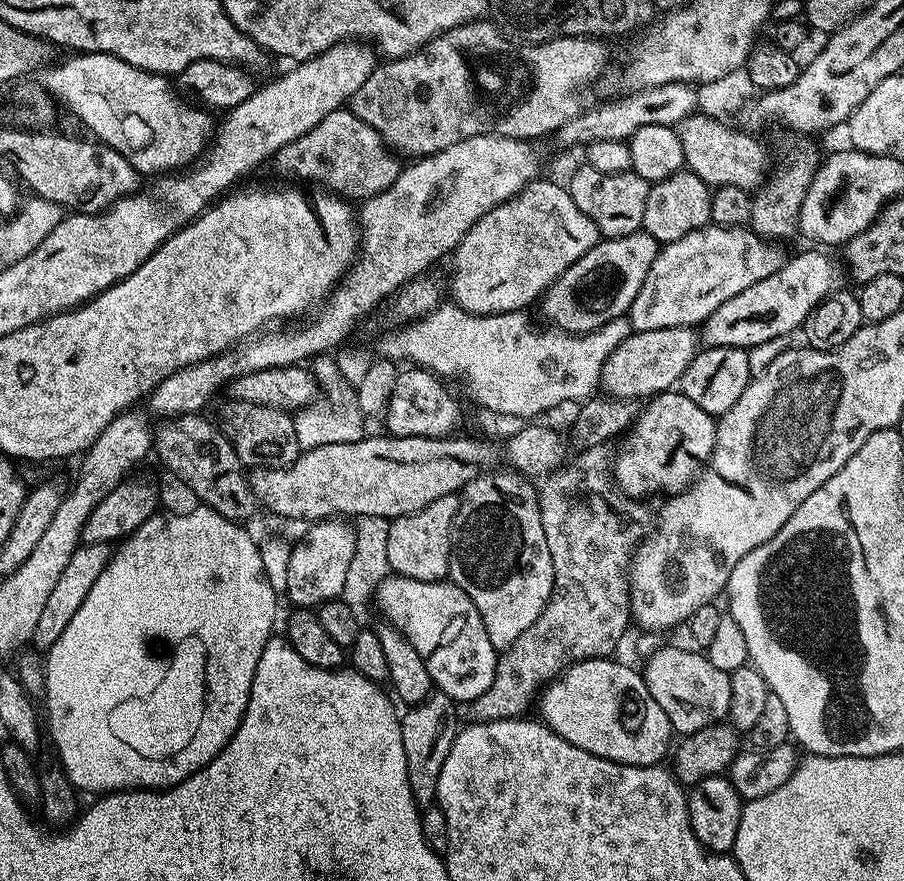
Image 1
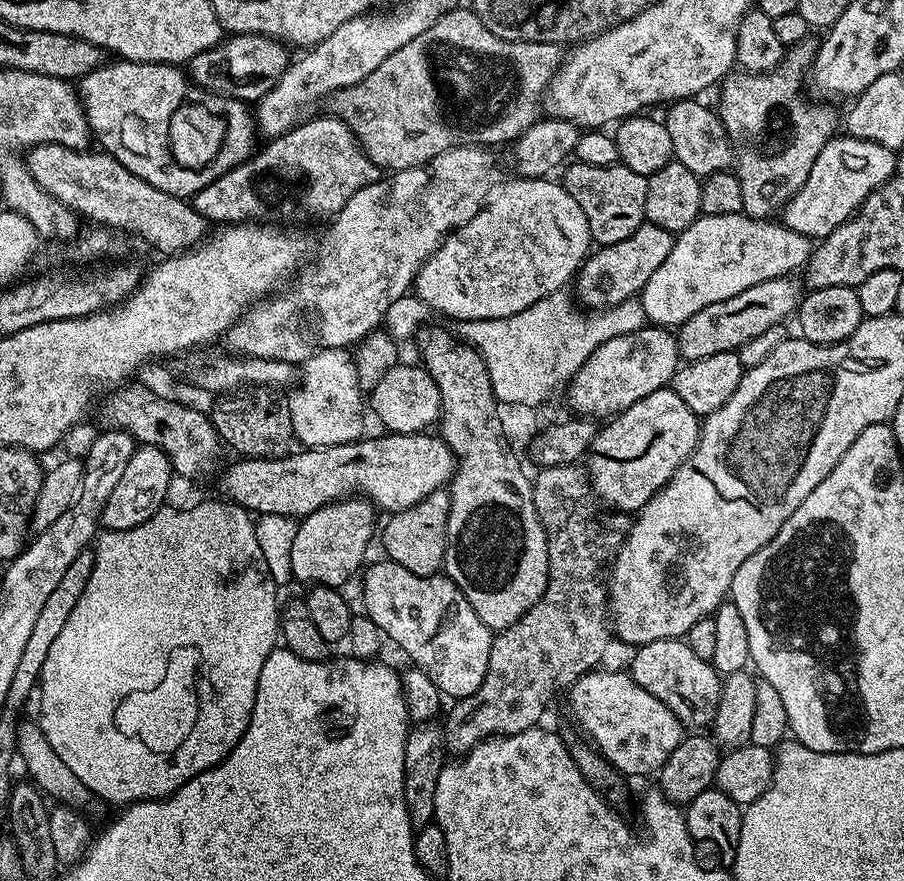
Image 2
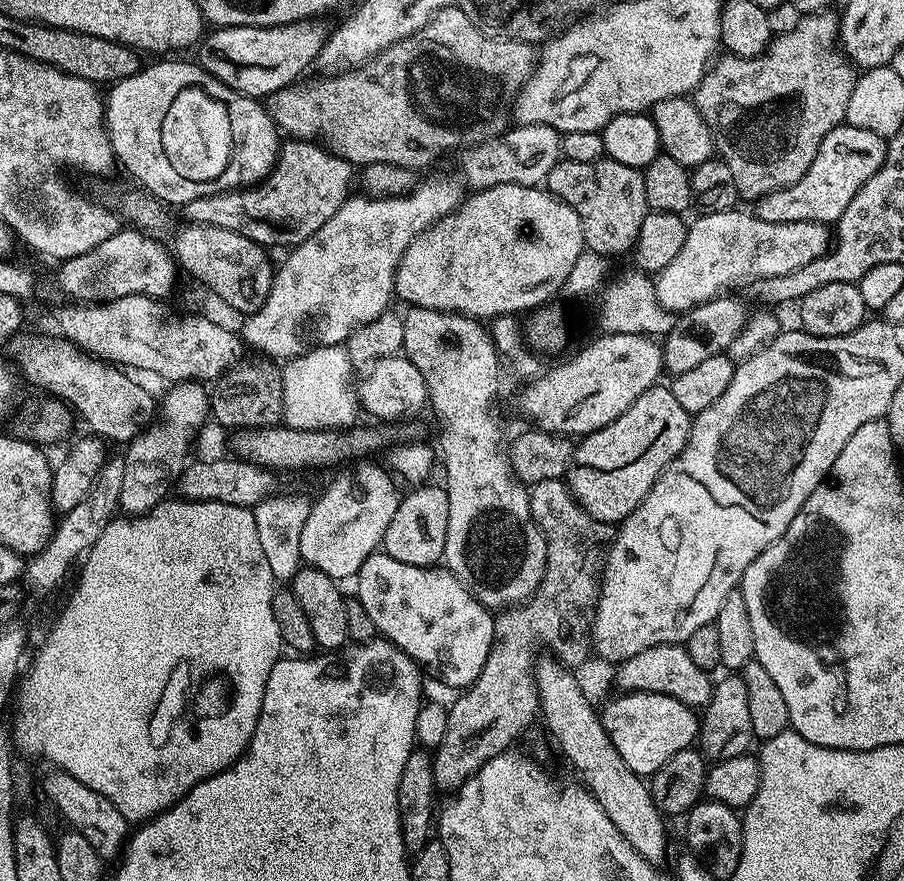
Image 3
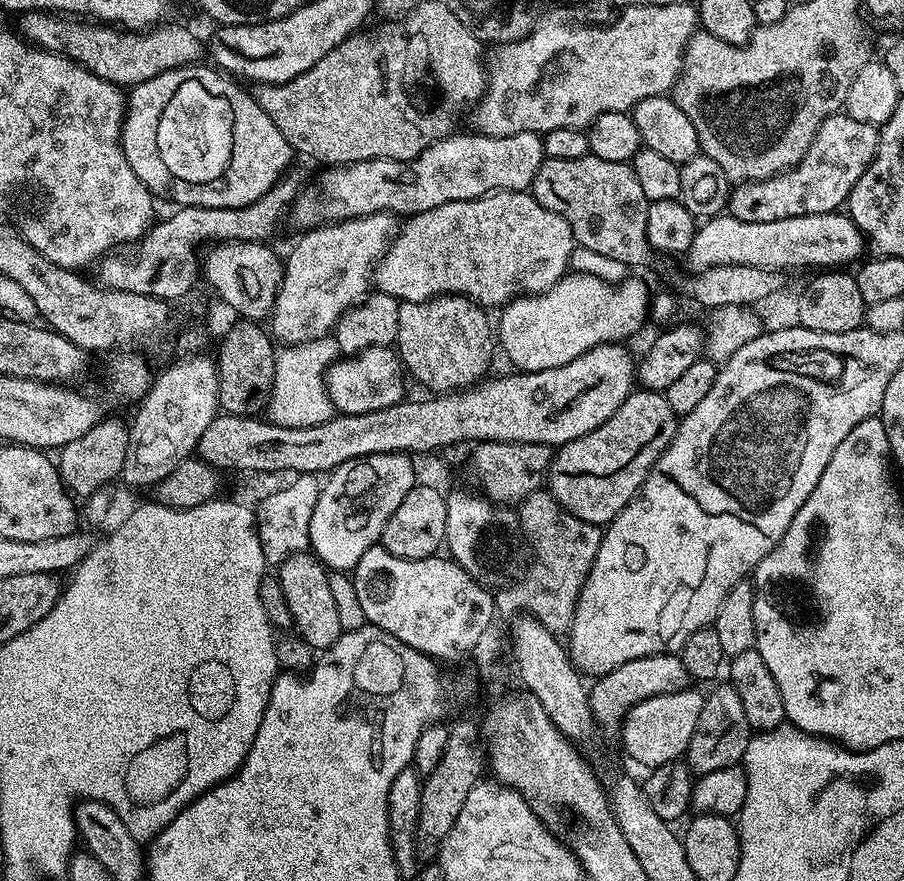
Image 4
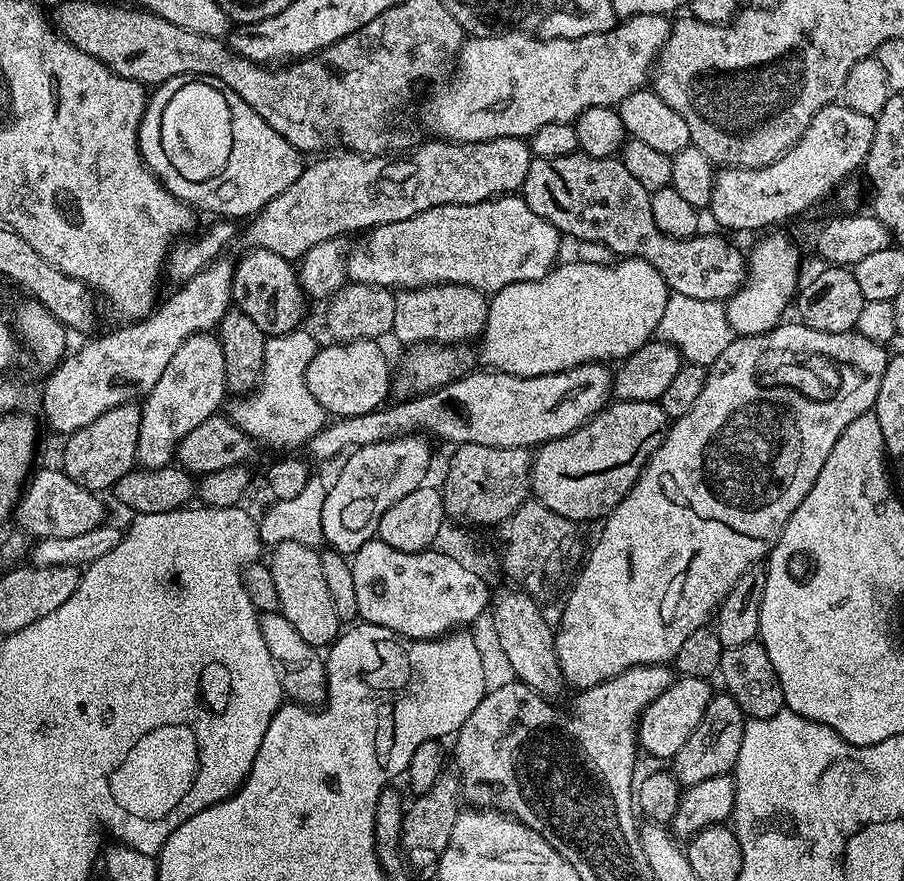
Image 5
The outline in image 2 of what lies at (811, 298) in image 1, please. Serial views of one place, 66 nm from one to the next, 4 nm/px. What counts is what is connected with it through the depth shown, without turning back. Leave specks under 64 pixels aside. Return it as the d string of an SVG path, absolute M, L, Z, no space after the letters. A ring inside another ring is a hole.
M792 276L770 278L766 282L758 282L758 286L750 286L750 290L742 290L742 294L734 294L734 298L726 298L726 302L714 302L714 306L705 306L698 310L685 322L679 325L675 333L676 345L680 348L681 357L685 361L698 358L710 358L710 354L735 352L750 338L758 338L758 334L770 330L770 326L784 324L799 309L802 299L800 284Z

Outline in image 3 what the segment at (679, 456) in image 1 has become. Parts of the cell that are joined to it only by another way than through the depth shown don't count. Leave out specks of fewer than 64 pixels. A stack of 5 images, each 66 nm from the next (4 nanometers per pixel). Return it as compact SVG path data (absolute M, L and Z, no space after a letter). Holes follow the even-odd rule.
M657 386L646 390L646 394L638 394L630 406L614 422L602 426L602 430L591 432L575 445L572 464L566 473L566 483L572 497L578 501L598 522L619 525L631 512L639 506L642 498L650 494L650 486L664 473L668 463L675 460L676 455L688 444L688 435L692 433L692 416L674 399L671 387Z

